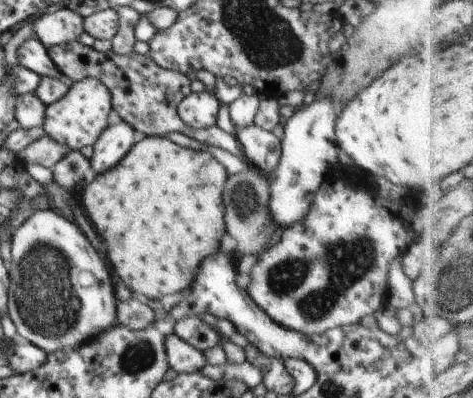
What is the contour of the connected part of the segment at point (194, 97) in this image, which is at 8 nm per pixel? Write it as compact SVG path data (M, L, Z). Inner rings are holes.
M207 89L191 92L178 104L178 114L192 128L208 128L216 125L220 105L218 97Z

